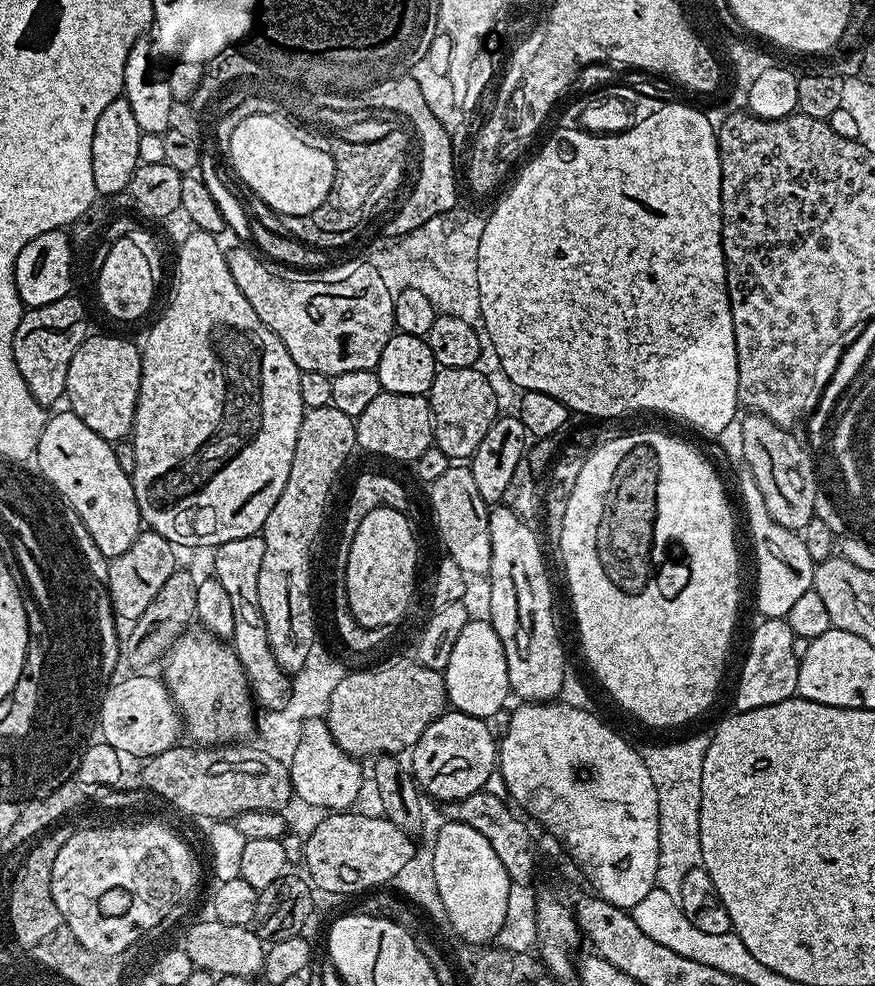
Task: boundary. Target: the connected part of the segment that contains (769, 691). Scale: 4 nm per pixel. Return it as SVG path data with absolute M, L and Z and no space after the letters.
M764 618L759 621L761 624L752 632L748 640L748 653L744 656L744 665L740 668L740 681L736 684L736 705L735 711L745 712L762 706L774 706L774 702L791 700L797 695L798 670L800 669L800 656L796 645L798 639L784 618Z

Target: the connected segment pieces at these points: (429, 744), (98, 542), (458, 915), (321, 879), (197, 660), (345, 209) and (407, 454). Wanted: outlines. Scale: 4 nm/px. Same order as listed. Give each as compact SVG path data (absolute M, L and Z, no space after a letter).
M455 710L431 722L410 749L410 771L417 785L439 802L461 800L481 791L498 768L498 740L488 724L487 719Z
M70 410L63 411L57 416L49 415L44 421L34 453L34 461L40 467L39 475L77 512L95 548L107 558L117 556L130 550L134 538L138 538L142 530L131 475L118 466L115 447L109 441L94 434L94 430Z
M448 820L436 832L436 845L432 848L432 876L431 883L436 884L437 894L445 907L447 923L452 923L452 928L473 946L484 946L495 941L504 924L507 922L507 903L510 899L512 880L506 874L506 866L498 854L490 847L490 842L474 830L474 826L466 826L457 820Z
M347 810L333 811L324 817L304 840L302 864L308 867L306 876L313 885L348 898L355 892L390 883L411 862L413 837L404 835L384 816L367 817Z
M193 627L183 632L168 649L162 667L164 684L180 711L187 735L189 732L196 739L193 741L204 746L231 744L243 741L251 728L253 731L254 697L231 643L202 627Z
M393 131L384 137L370 140L336 140L330 145L334 158L334 186L330 186L330 194L326 194L326 202L318 206L311 216L315 225L328 231L357 231L359 224L399 186L404 180L404 163L408 160L408 140L403 131Z
M381 390L356 421L356 448L388 460L415 463L433 445L431 401L427 395L402 395Z

